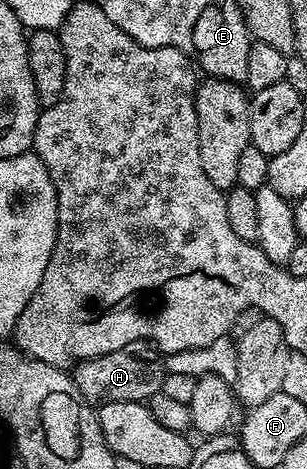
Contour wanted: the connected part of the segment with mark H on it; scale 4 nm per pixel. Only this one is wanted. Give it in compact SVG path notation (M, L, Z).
M136 340L111 354L81 361L71 375L81 397L89 404L100 406L107 402L147 402L160 392L165 373L162 353L152 343Z

